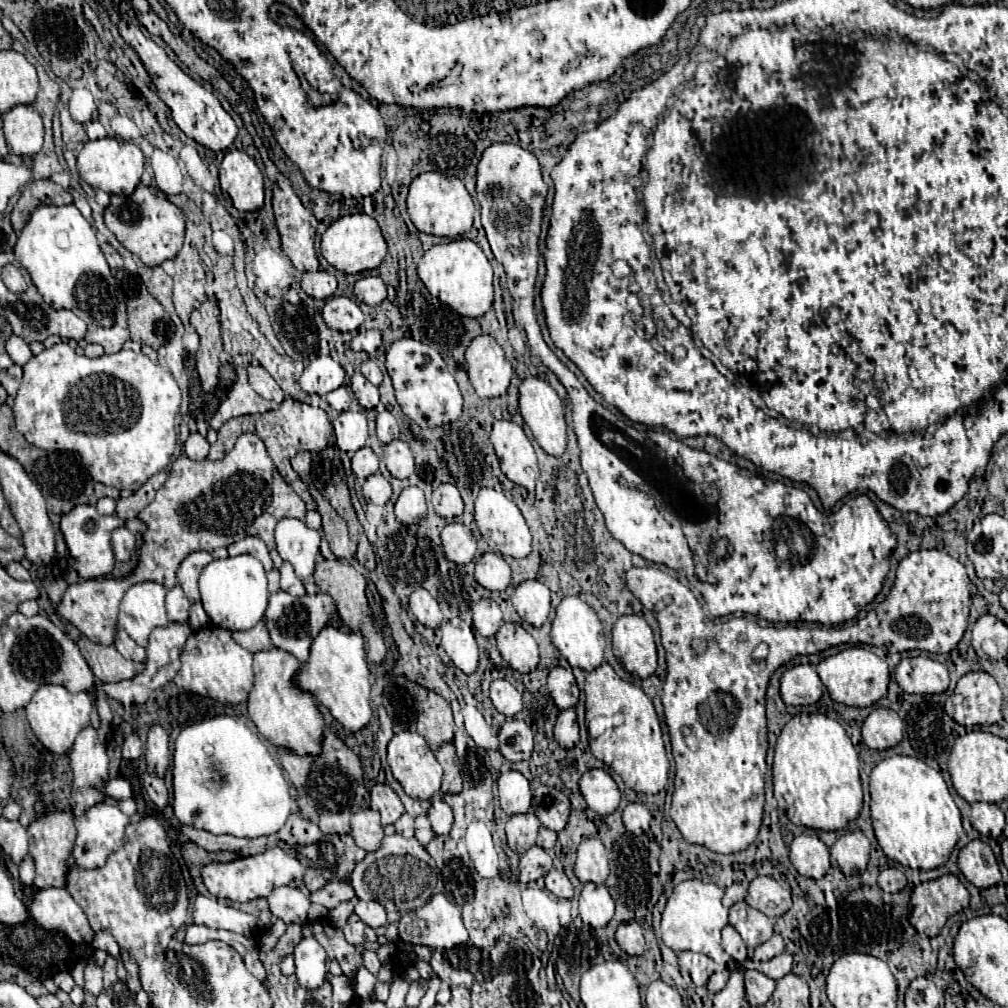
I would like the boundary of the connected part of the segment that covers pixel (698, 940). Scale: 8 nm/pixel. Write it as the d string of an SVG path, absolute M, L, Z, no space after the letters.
M683 881L673 889L673 895L669 897L663 921L661 921L661 939L667 947L671 947L675 953L681 951L695 951L711 957L713 961L725 965L729 961L729 955L721 949L721 929L727 925L727 914L730 907L721 905L723 889L715 883L701 883L701 881Z

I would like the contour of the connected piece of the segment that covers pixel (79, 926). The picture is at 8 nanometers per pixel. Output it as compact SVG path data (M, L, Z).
M41 889L31 901L31 917L45 929L65 933L75 943L91 943L93 929L83 909L73 901L67 889Z

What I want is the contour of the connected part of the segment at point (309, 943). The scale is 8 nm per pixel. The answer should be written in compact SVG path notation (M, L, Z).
M301 937L301 941L293 949L293 959L299 985L303 985L305 989L317 989L323 985L327 975L327 955L317 939Z

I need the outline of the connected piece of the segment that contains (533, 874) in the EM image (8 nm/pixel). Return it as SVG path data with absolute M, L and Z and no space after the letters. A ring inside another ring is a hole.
M531 847L529 851L525 851L521 855L521 863L519 863L519 881L521 883L529 883L529 881L537 881L541 877L545 877L549 873L549 869L553 867L553 859L547 855L545 849L541 847Z

